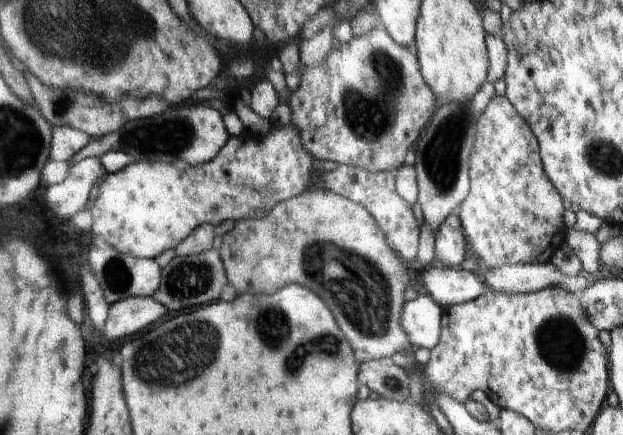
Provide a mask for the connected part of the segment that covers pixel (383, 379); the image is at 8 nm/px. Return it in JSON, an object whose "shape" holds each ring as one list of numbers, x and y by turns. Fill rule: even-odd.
{"shape":[[369,358,359,364,357,383,359,385,366,385,373,395,382,396,387,400,405,402,411,397,409,390,410,380,407,371,397,366,391,358,380,358,377,360]]}

